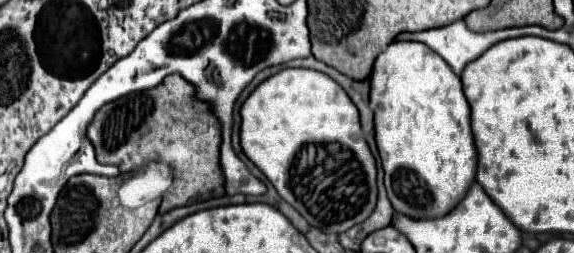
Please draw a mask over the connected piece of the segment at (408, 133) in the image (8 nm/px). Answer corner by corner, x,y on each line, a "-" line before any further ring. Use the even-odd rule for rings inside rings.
395,41
387,45
387,49
381,51
379,57
375,59
375,67
371,75
371,107
375,111
375,139
377,139
377,149
381,155
383,171
385,171
387,197
397,213
405,213
411,219
443,217
451,213
451,209
459,201
463,201
463,197
467,195
467,189
471,189
471,185
475,183
475,139
471,137
471,115
469,115
469,105
467,105
467,99
461,87
463,87
461,79
455,73
451,73
451,67
437,53
431,53
431,49
427,49
427,45
421,45
421,43
411,43
411,41
397,43

